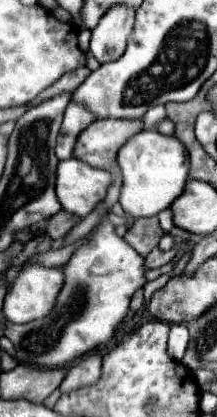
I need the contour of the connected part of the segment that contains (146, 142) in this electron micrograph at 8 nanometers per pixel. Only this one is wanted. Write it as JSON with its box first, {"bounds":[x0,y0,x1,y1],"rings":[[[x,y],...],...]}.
{"bounds":[118,131,188,217],"rings":[[[142,131],[134,135],[118,153],[118,165],[122,169],[122,193],[120,205],[132,217],[152,217],[168,209],[182,193],[188,181],[188,153],[186,147],[172,135],[158,131]]]}

